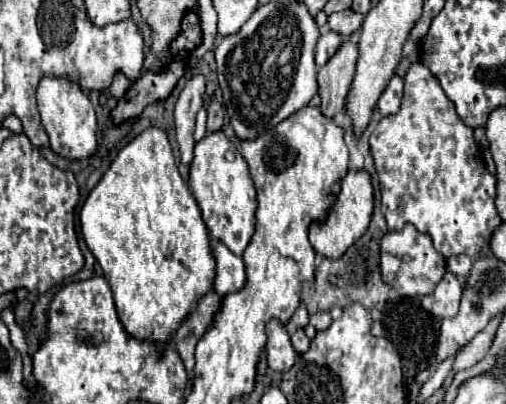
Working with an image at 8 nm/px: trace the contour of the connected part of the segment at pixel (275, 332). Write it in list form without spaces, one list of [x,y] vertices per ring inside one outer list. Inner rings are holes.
[[[270,320],[266,330],[268,330],[268,342],[266,342],[268,366],[278,372],[290,370],[294,366],[296,352],[290,344],[290,336],[286,332],[286,326],[282,326],[278,320]]]

